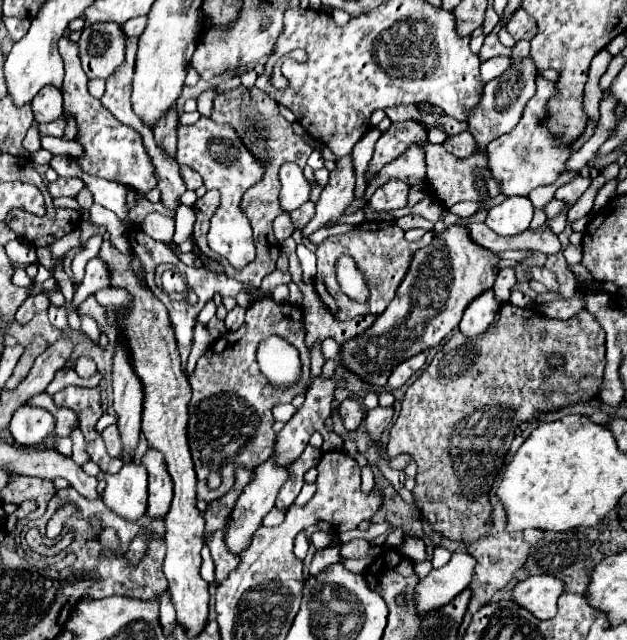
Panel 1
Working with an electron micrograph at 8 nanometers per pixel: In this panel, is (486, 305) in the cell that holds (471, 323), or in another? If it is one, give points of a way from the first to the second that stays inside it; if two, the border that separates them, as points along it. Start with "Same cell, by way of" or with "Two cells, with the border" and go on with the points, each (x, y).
Same cell, by way of (477, 315)

